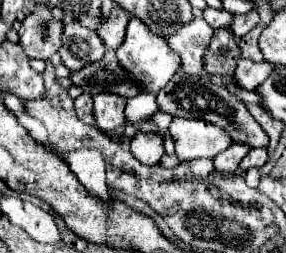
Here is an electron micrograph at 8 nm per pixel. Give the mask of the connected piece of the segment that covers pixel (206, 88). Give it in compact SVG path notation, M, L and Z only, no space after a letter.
M183 71L175 73L173 79L159 91L157 103L161 111L171 113L173 117L187 117L187 119L203 119L207 123L213 123L217 127L223 127L235 143L243 143L249 147L267 147L269 137L261 129L261 125L251 117L247 107L233 95L229 93L223 85L215 85L205 77L195 77L187 75Z

